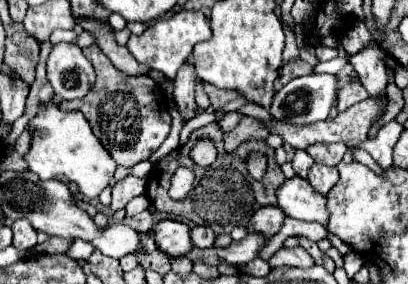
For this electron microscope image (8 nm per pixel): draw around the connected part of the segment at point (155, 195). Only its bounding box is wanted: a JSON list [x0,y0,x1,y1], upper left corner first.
[146,122,284,234]

